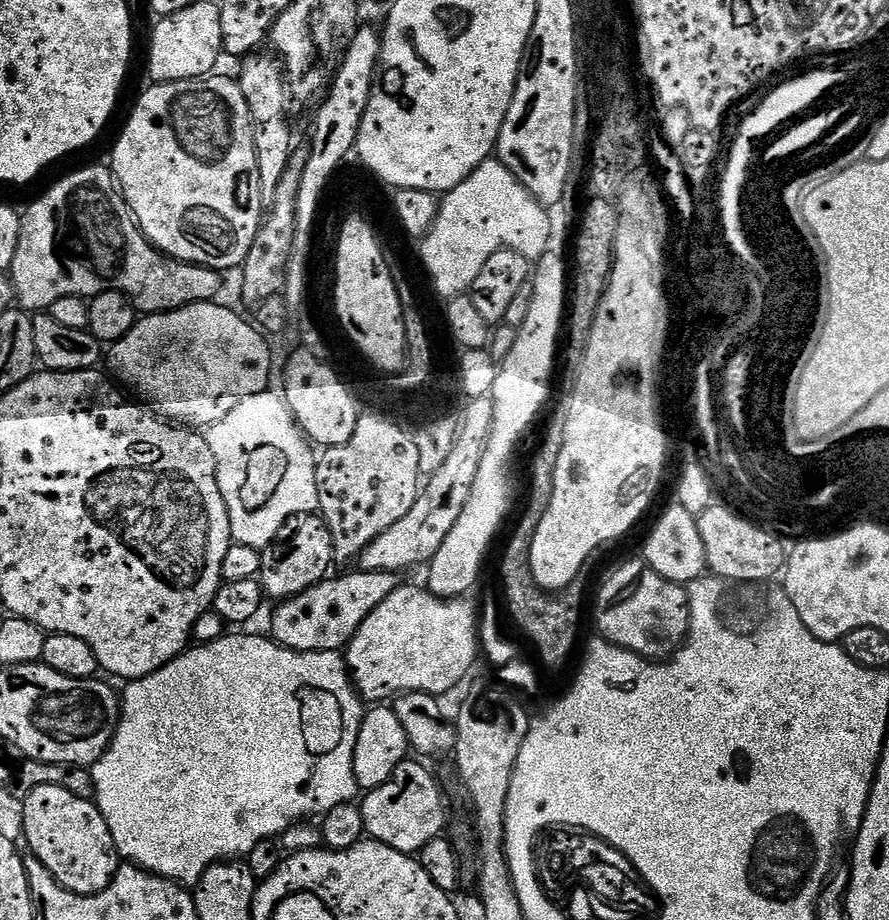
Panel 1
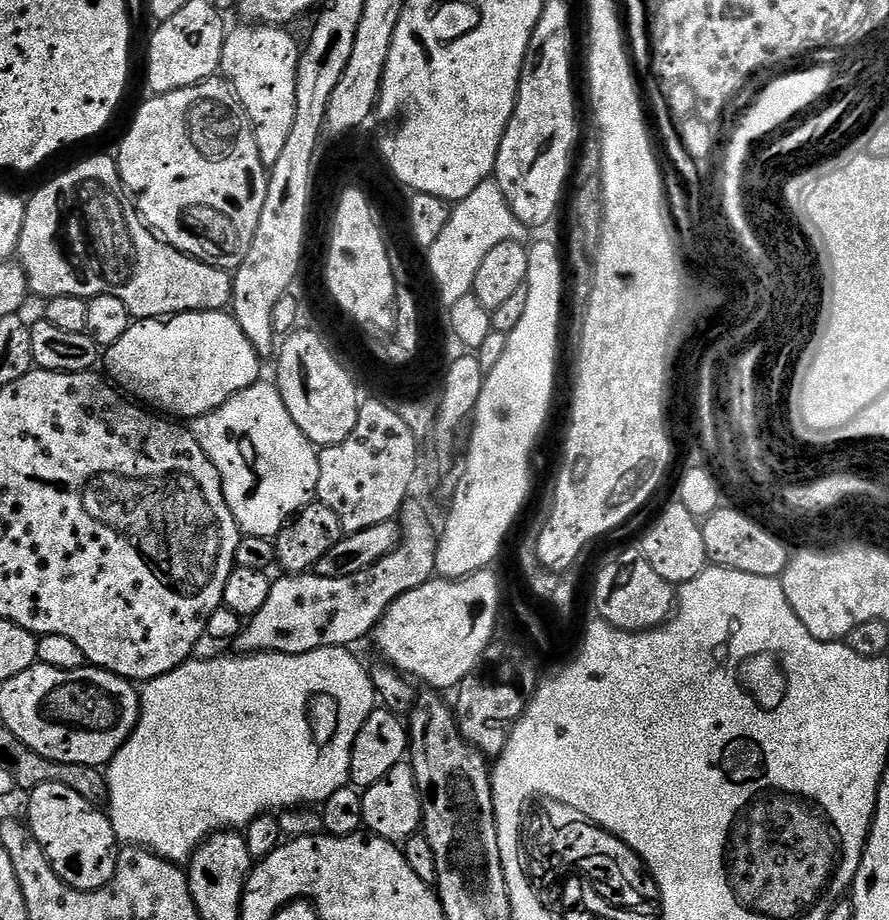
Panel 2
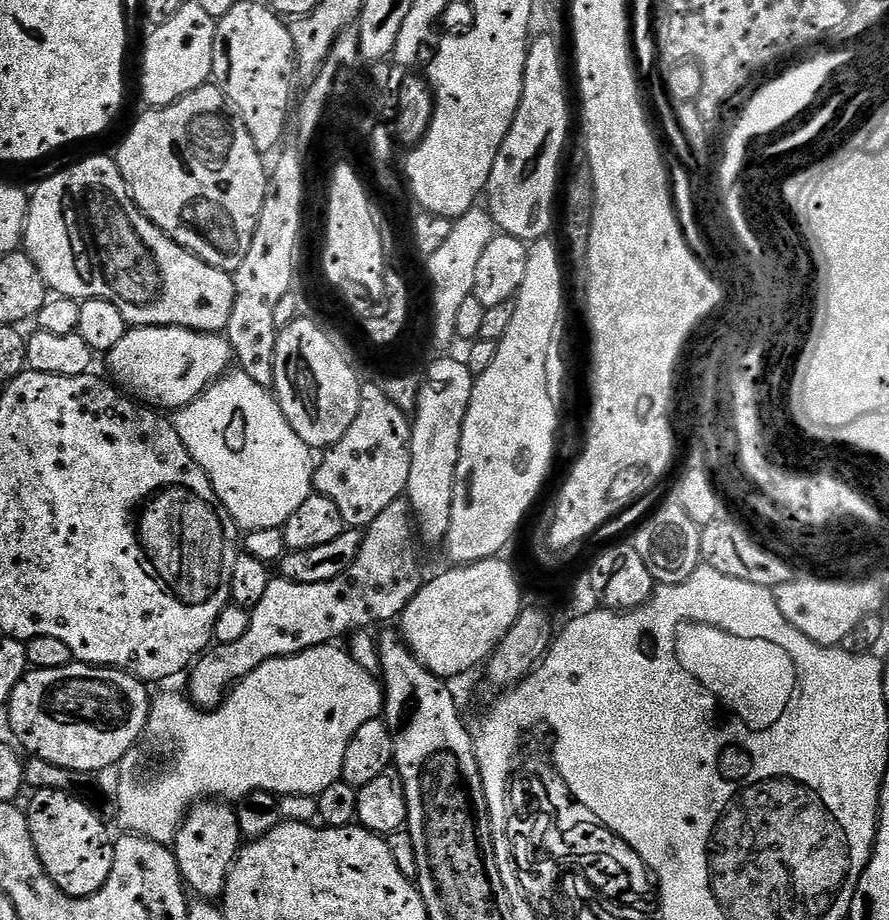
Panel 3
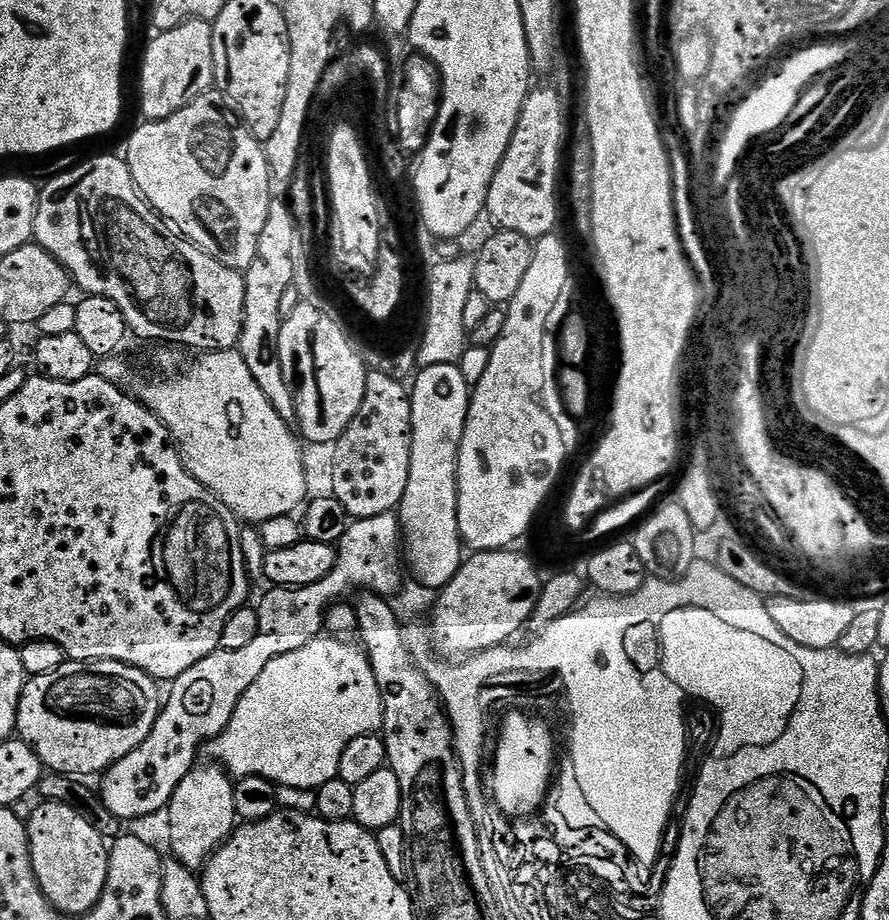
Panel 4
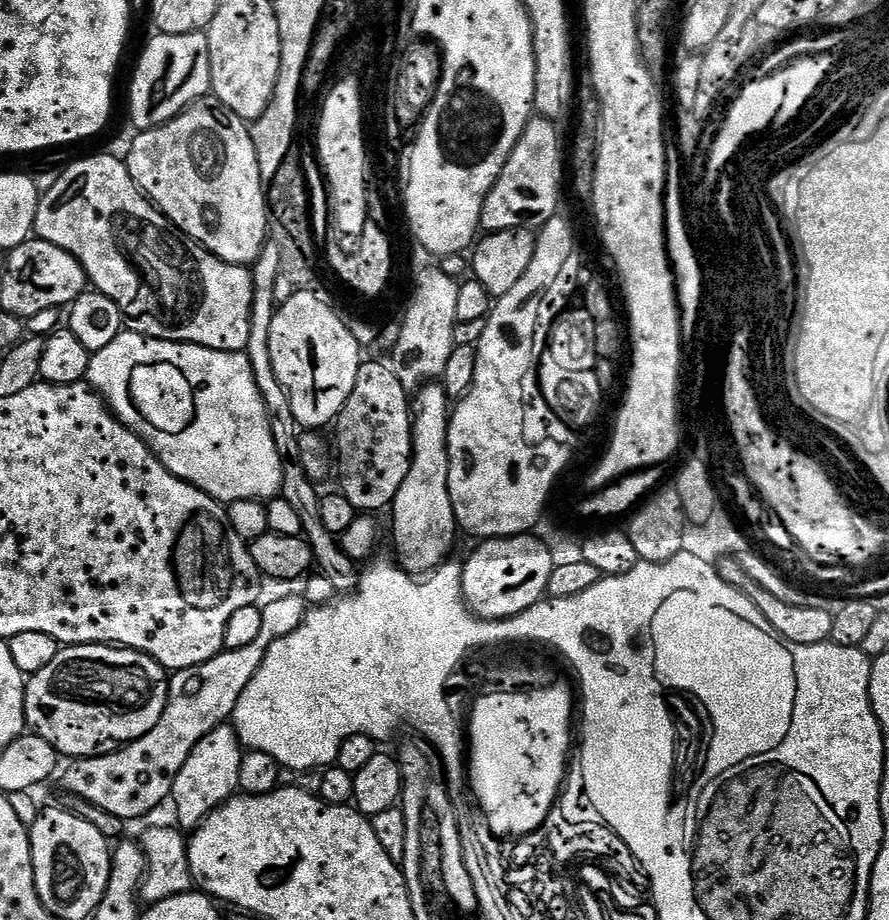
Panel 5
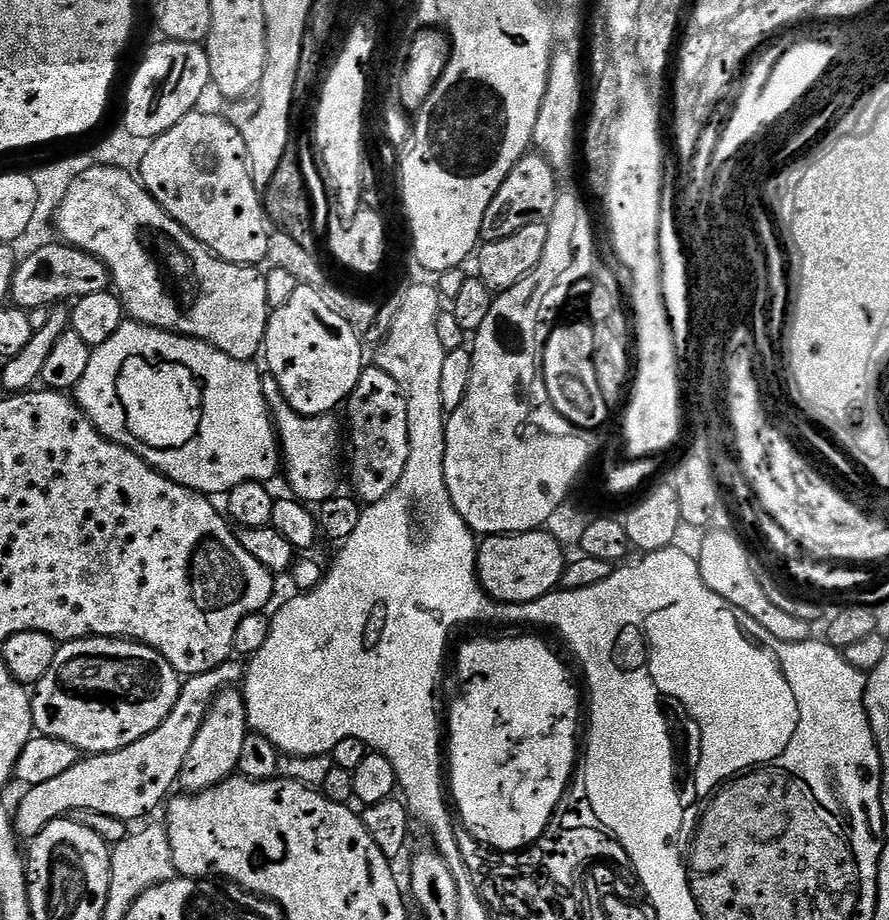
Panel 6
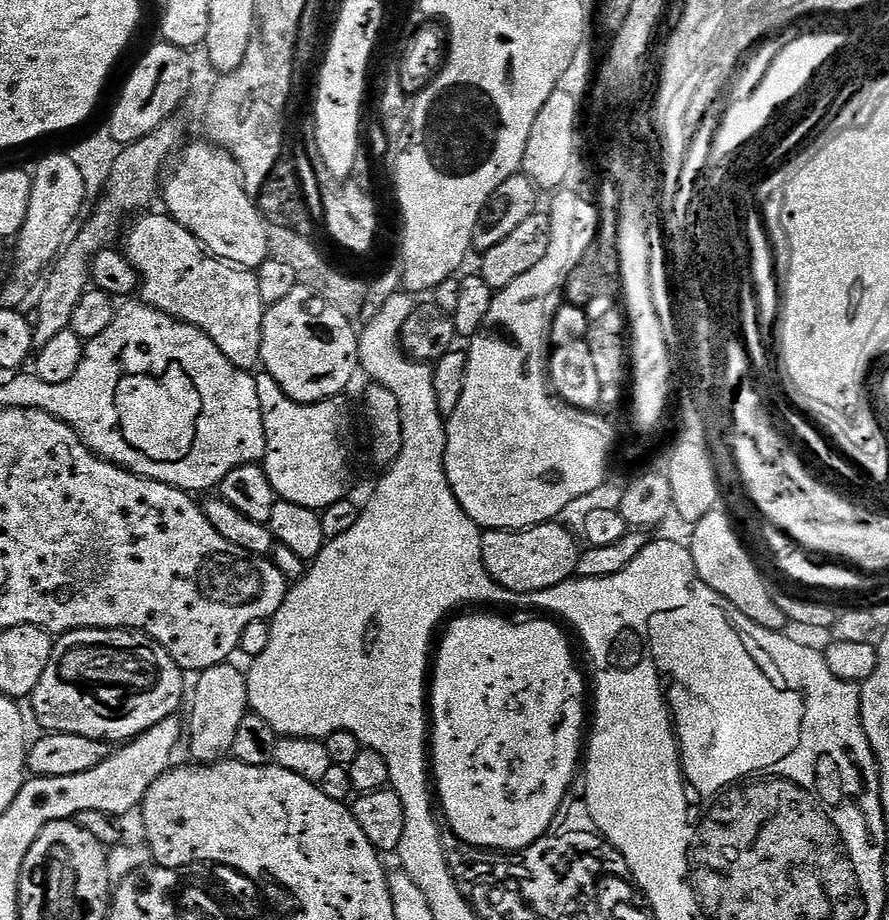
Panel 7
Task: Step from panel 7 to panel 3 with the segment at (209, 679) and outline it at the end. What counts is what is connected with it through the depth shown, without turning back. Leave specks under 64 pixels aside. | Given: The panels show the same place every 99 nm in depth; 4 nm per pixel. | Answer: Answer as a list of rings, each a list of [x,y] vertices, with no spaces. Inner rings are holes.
[[[209,798],[193,804],[188,817],[176,831],[174,841],[178,870],[185,885],[201,900],[219,901],[223,897],[228,875],[241,847],[242,837],[236,809],[231,803]]]

